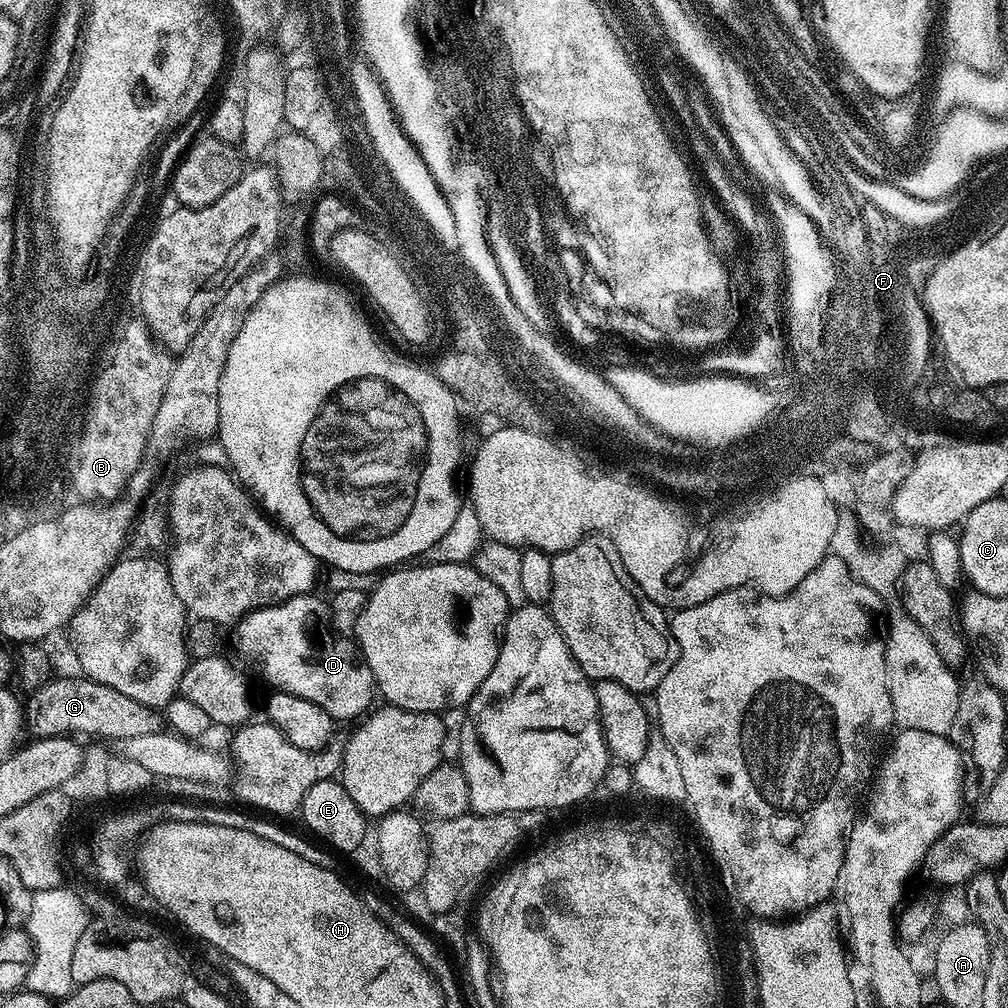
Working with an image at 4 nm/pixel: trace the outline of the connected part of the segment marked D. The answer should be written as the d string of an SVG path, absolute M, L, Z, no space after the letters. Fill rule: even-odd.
M316 594L292 596L281 604L256 608L235 625L236 640L242 651L256 656L265 678L279 691L298 694L298 698L322 706L336 722L363 717L373 707L372 671L349 637L316 624L323 608L325 611L325 601L323 604Z

